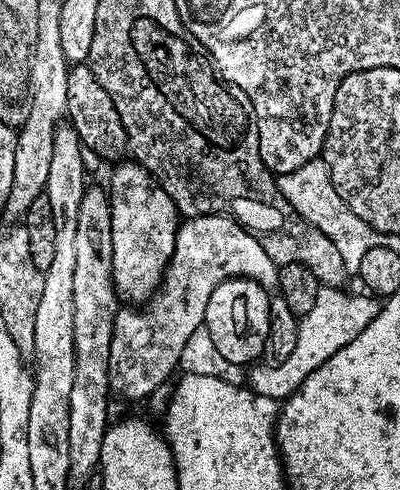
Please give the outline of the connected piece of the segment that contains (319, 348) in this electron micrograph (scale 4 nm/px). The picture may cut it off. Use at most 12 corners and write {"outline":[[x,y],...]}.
{"outline":[[319,288],[299,338],[277,367],[250,370],[276,403],[353,343],[381,308],[363,291]]}

